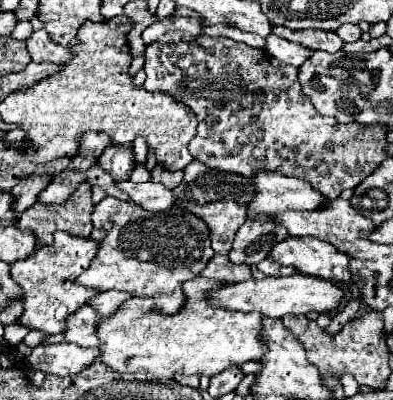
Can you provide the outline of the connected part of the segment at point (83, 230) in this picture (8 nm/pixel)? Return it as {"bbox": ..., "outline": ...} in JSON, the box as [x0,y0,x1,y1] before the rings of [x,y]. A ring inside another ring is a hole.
{"bbox":[19,184,93,244],"outline":[[[81,184],[79,190],[65,202],[65,204],[33,204],[27,208],[19,218],[21,230],[33,230],[37,234],[37,242],[51,244],[53,232],[63,230],[73,236],[91,238],[93,226],[91,226],[91,214],[93,214],[93,200],[91,200],[91,186]]]}

